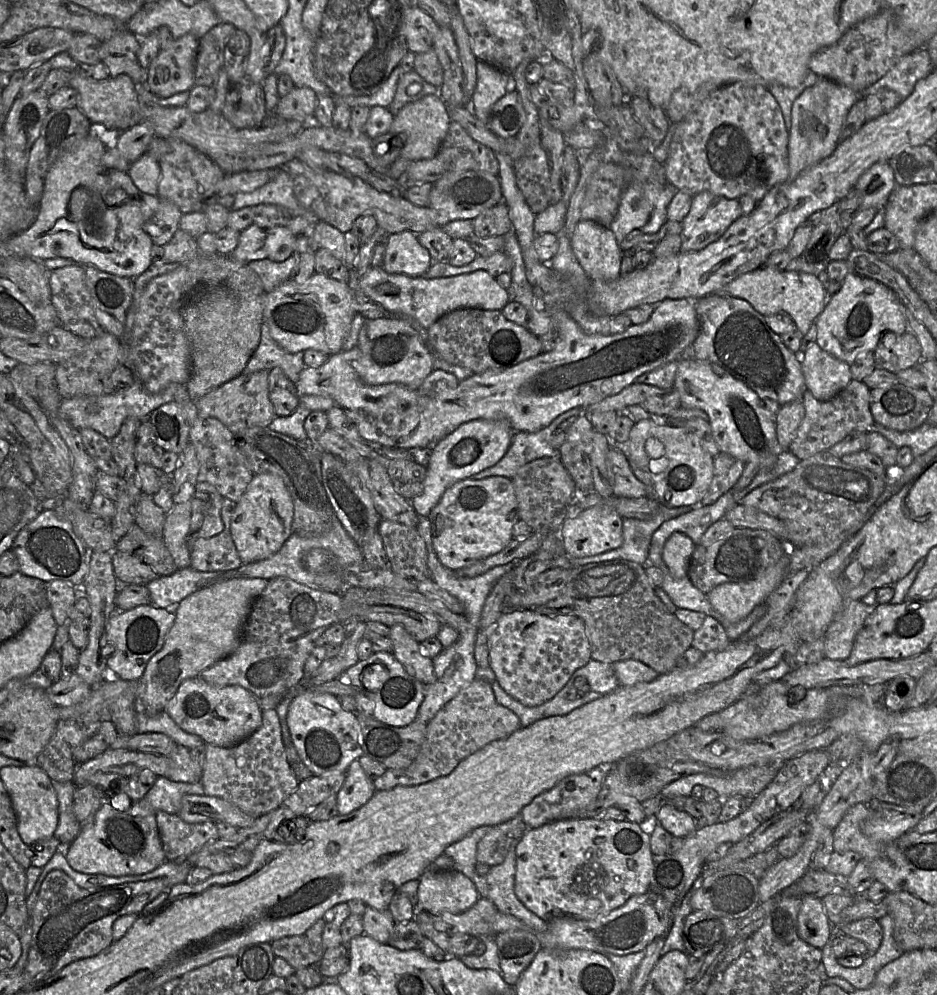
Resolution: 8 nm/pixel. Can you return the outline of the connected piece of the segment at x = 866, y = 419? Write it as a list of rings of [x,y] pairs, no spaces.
[[[853,380],[835,397],[827,401],[816,399],[809,391],[803,395],[804,418],[788,451],[803,460],[829,450],[852,432],[870,432],[875,420],[870,409],[870,388],[863,382]]]

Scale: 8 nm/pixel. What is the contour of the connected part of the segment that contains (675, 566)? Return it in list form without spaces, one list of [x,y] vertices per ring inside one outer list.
[[[674,532],[668,538],[664,544],[663,560],[674,577],[684,578],[688,576],[695,546],[692,539],[682,532]]]

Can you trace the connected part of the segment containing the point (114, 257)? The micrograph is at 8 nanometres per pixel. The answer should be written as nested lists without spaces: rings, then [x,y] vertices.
[[[93,133],[53,163],[45,177],[35,221],[28,229],[6,242],[11,253],[40,261],[67,258],[81,265],[93,266],[101,271],[132,279],[151,266],[153,241],[145,231],[145,225],[154,217],[159,198],[140,191],[127,172],[103,165],[102,157],[107,150],[107,143],[111,142],[110,138],[110,134]]]

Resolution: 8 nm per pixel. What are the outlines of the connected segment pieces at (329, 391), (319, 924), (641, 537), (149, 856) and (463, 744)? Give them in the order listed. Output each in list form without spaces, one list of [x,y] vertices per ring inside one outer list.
[[[665,299],[654,307],[654,311],[649,318],[649,320],[640,325],[631,325],[625,332],[614,335],[601,335],[586,333],[580,325],[571,317],[571,315],[566,311],[566,305],[551,305],[545,304],[545,309],[547,309],[551,314],[552,328],[557,333],[557,345],[550,351],[541,353],[540,355],[528,359],[514,367],[497,370],[488,371],[484,373],[474,373],[469,378],[460,381],[458,386],[447,392],[438,394],[436,396],[424,396],[418,390],[403,386],[398,383],[382,384],[382,385],[368,385],[364,383],[358,373],[358,364],[361,359],[361,351],[359,346],[353,347],[349,351],[340,351],[336,354],[329,355],[329,359],[319,367],[305,367],[299,376],[298,381],[295,383],[296,390],[298,394],[301,395],[322,395],[330,397],[334,400],[335,404],[340,406],[346,415],[356,424],[360,435],[376,445],[385,447],[395,447],[395,448],[429,448],[433,446],[439,440],[445,438],[447,435],[455,431],[461,424],[477,419],[485,420],[504,420],[509,423],[514,432],[533,432],[543,427],[548,426],[556,417],[565,411],[575,408],[575,407],[587,407],[602,401],[604,398],[615,395],[619,393],[622,389],[627,386],[631,386],[637,380],[637,378],[653,369],[656,369],[662,365],[670,362],[678,361],[681,358],[682,352],[689,346],[692,346],[699,332],[699,319],[695,309],[695,301],[690,299]]]
[[[325,919],[315,921],[303,934],[272,941],[275,956],[285,959],[294,969],[319,964],[324,954],[322,933]]]
[[[700,502],[680,507],[661,506],[649,519],[623,518],[623,543],[620,547],[593,556],[571,558],[572,564],[583,566],[592,562],[626,559],[646,566],[653,533],[665,521],[689,513],[699,505]]]
[[[145,797],[130,805],[130,809],[120,811],[112,805],[104,804],[95,813],[88,825],[82,826],[79,834],[66,850],[66,859],[78,872],[86,874],[103,874],[107,876],[125,876],[148,873],[167,861],[159,836],[156,811]]]
[[[475,678],[427,723],[425,739],[415,761],[405,769],[387,769],[374,781],[375,790],[419,785],[446,776],[460,762],[485,745],[495,740],[505,739],[521,727],[519,717],[510,709],[497,703],[492,685]]]

